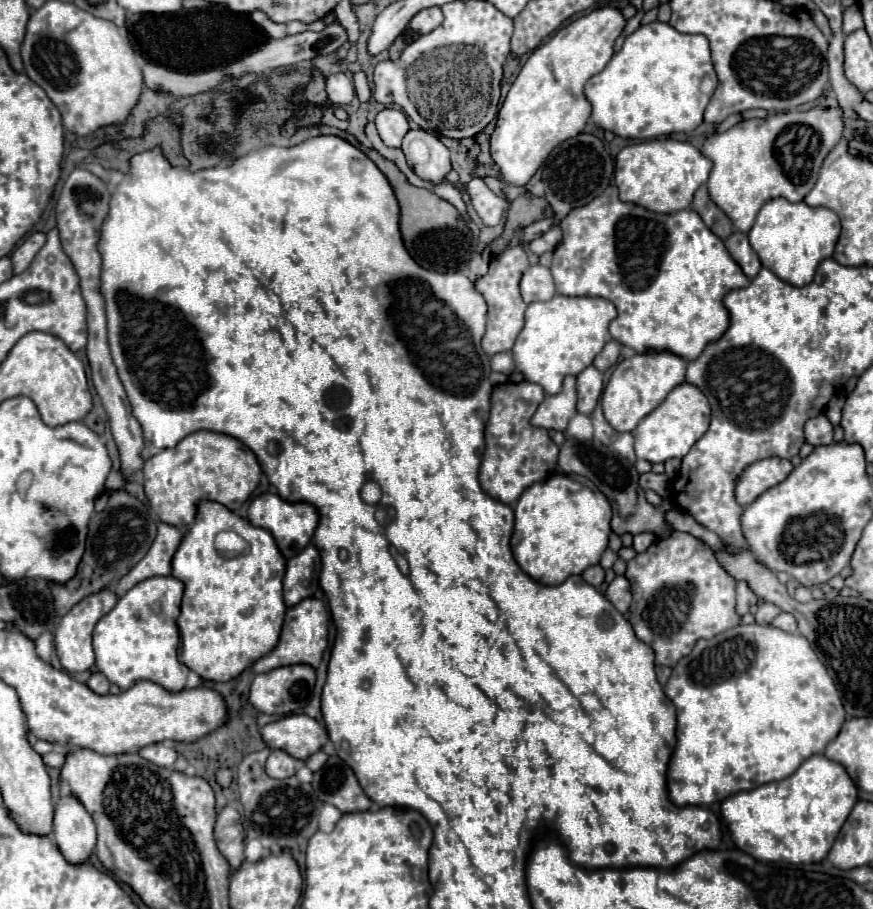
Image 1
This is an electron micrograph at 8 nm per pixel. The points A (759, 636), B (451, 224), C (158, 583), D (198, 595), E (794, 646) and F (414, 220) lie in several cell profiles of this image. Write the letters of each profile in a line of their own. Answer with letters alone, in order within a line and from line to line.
A E
B F
C
D

